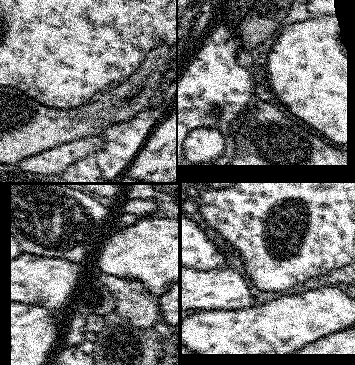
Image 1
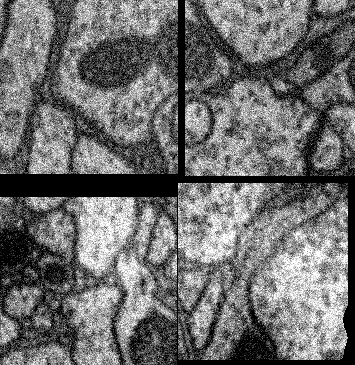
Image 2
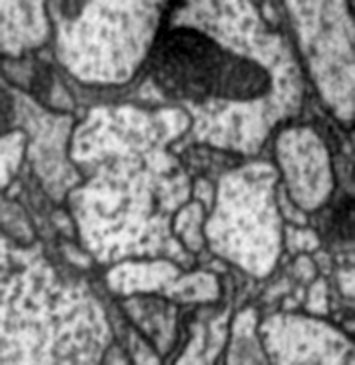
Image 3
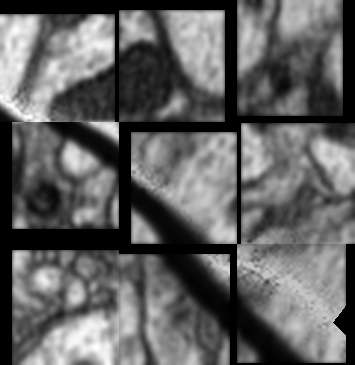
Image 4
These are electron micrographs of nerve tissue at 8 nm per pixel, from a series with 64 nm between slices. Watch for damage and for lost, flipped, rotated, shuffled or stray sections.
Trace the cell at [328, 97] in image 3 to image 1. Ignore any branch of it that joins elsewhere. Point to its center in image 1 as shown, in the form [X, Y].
[231, 340]

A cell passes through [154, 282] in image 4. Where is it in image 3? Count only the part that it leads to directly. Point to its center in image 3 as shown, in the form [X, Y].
[207, 330]

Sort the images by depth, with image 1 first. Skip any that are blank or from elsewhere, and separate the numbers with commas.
1, 2, 4, 3

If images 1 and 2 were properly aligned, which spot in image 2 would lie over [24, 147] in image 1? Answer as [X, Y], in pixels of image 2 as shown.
[216, 336]

